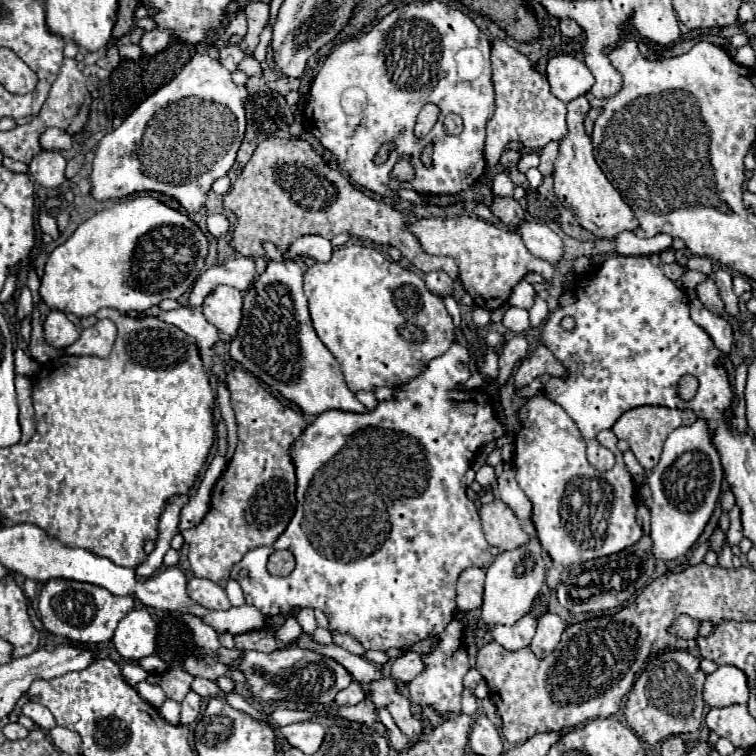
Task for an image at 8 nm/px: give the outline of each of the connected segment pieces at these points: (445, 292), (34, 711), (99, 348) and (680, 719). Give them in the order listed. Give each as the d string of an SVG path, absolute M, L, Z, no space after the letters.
M430 272L424 276L424 282L426 282L426 288L436 294L438 298L446 298L446 296L452 296L452 278L448 274L442 274L442 272Z
M26 702L26 704L22 706L22 714L28 716L30 720L34 720L34 724L36 724L38 728L42 728L42 730L50 730L50 728L56 726L54 716L52 716L50 710L48 710L46 706L42 706L42 704Z
M98 320L98 324L84 328L82 336L66 348L68 354L90 354L98 358L106 358L116 340L116 324L112 320Z
M668 650L664 654L652 656L628 694L624 708L628 726L638 734L638 738L646 740L648 744L662 742L668 736L698 730L704 710L704 678L706 674L700 670L700 660L690 652Z

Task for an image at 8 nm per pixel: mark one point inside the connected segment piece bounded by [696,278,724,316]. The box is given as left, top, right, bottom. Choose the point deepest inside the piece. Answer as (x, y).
(708, 293)

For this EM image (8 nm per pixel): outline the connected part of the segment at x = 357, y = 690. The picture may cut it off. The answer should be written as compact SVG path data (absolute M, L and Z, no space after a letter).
M352 682L348 688L344 688L344 690L340 690L340 692L336 694L334 704L338 704L338 706L354 706L354 704L358 704L360 700L364 700L362 688L360 688L358 682Z

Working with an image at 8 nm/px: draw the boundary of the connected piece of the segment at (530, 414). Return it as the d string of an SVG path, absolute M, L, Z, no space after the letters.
M538 394L526 402L526 406L520 410L522 418L522 430L516 436L514 442L514 470L516 480L526 492L526 496L534 504L534 526L538 530L538 538L542 542L542 548L548 552L548 556L562 566L576 566L592 558L602 558L616 554L624 548L630 548L634 542L642 538L642 528L636 522L636 502L634 502L634 482L630 472L624 466L622 452L616 448L618 438L612 430L602 430L598 434L598 442L606 448L610 448L616 456L616 466L608 472L598 472L590 466L586 460L584 450L584 438L580 430L576 428L574 420L564 412L562 406L554 404L546 396Z

